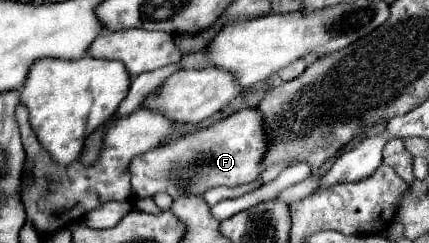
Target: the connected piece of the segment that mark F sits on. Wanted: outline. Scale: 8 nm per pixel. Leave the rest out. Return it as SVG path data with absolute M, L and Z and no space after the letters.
M257 108L241 110L205 130L169 140L167 144L137 156L129 166L133 196L145 198L157 192L167 192L173 200L177 200L185 194L203 196L215 186L247 184L263 174L267 146L269 140L263 126L263 114Z

